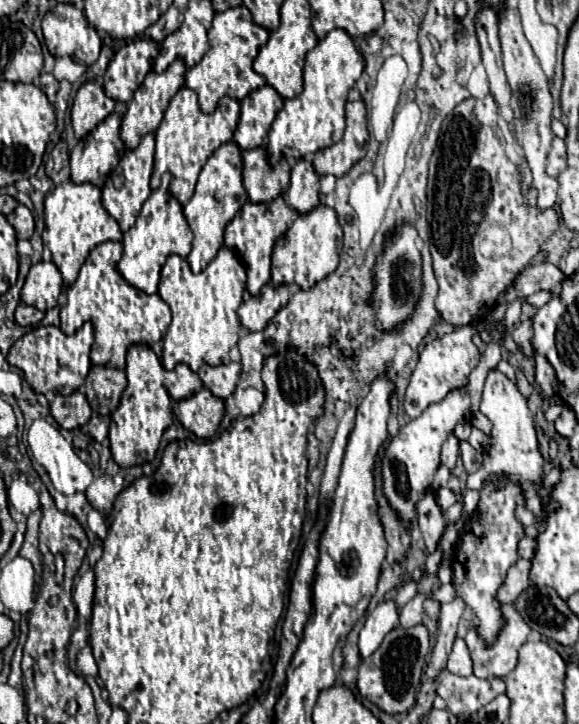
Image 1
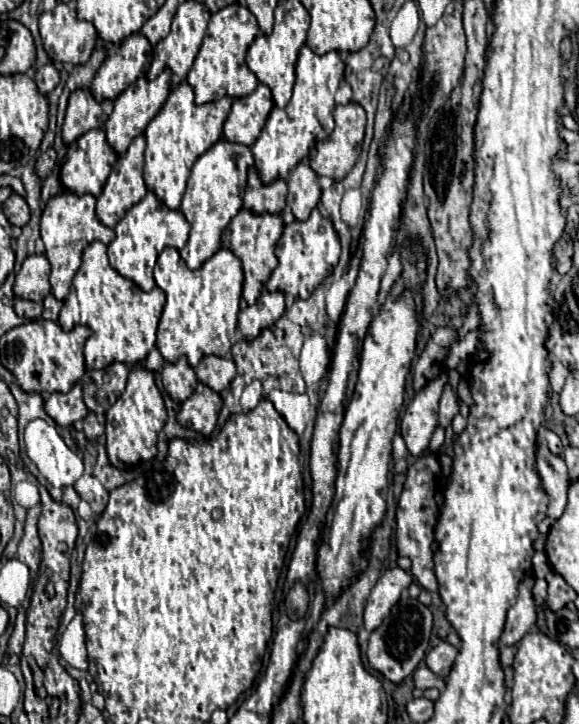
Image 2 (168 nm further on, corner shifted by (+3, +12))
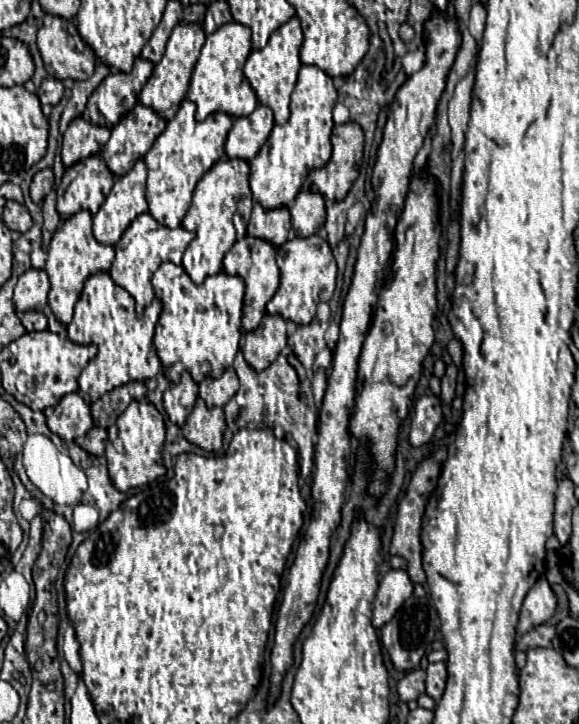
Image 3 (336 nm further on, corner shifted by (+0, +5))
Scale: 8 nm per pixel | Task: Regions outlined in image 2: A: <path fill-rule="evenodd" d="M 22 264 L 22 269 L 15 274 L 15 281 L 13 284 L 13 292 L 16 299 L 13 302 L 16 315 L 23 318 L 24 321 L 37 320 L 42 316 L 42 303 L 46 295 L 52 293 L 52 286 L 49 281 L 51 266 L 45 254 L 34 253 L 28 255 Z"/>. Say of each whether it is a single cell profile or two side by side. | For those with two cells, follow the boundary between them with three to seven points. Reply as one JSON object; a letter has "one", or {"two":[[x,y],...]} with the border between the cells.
{"A":{"two":[[16,297],[31,299],[41,304]]}}

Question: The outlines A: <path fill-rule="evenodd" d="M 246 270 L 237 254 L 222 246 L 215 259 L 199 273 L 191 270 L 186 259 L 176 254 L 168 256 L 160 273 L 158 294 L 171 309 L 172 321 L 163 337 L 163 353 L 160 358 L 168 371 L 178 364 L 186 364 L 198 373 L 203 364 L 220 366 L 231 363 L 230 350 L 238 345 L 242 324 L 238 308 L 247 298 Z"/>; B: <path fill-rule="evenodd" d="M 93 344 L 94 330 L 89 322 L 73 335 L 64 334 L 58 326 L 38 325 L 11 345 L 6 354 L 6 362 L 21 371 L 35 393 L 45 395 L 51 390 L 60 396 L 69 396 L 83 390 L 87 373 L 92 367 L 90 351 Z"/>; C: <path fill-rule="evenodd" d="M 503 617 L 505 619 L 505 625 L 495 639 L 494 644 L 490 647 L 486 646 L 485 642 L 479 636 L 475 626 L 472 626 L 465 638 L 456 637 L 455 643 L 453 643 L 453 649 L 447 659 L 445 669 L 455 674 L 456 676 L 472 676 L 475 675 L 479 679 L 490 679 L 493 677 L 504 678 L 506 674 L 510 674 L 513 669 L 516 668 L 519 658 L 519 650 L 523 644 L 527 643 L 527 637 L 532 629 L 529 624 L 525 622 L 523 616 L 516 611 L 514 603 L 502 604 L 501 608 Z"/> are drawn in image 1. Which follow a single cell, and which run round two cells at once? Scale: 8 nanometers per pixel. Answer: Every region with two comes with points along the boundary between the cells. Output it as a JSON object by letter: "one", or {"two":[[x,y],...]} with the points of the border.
{"A":"one","B":"one","C":{"two":[[464,639],[472,661],[474,674]]}}

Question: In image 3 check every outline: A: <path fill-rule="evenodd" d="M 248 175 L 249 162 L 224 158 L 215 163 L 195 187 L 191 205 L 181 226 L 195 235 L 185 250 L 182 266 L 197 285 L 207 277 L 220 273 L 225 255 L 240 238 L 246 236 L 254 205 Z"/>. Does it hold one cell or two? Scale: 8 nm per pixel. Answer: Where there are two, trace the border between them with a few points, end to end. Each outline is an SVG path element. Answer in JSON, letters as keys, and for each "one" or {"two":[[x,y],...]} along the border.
{"A":"one"}

